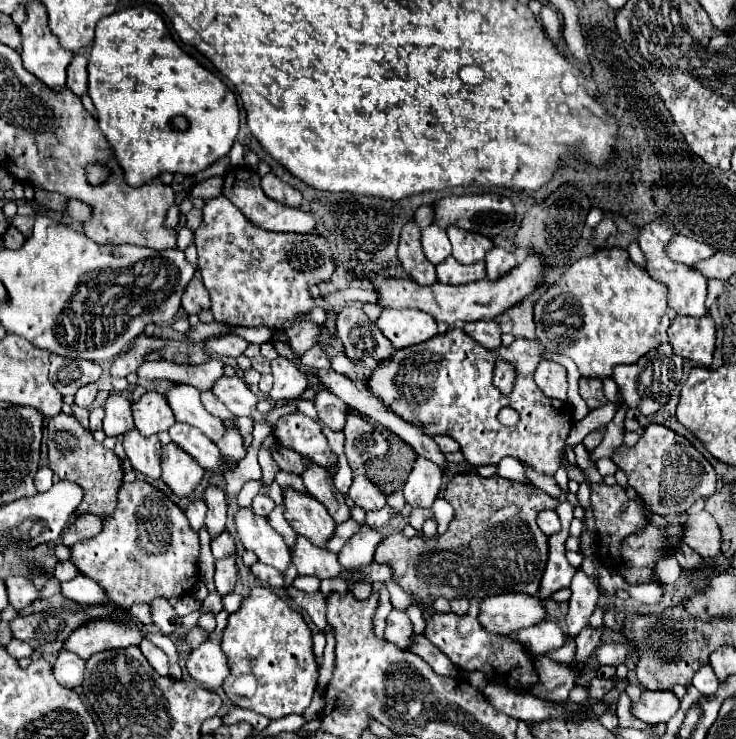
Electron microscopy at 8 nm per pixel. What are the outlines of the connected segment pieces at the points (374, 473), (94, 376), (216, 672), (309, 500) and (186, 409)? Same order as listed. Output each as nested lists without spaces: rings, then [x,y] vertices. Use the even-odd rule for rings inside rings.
[[[385,433],[385,437],[391,443],[387,457],[371,459],[365,469],[367,469],[367,477],[385,495],[391,495],[395,491],[403,489],[403,485],[413,469],[413,463],[417,459],[417,453],[403,439],[399,439],[395,433]]]
[[[51,355],[49,361],[51,361],[51,367],[49,367],[51,383],[59,389],[63,397],[75,395],[79,387],[87,383],[95,383],[101,377],[101,367],[87,359]]]
[[[205,641],[199,647],[191,649],[185,665],[189,675],[205,687],[221,687],[223,681],[229,677],[225,655],[213,641]]]
[[[283,489],[285,497],[285,519],[289,525],[307,537],[315,547],[325,549],[327,541],[335,533],[335,523],[331,521],[331,515],[319,501],[315,501],[311,495],[297,493],[293,489]]]
[[[173,385],[171,389],[167,389],[165,393],[175,419],[187,425],[193,425],[197,429],[201,429],[211,441],[219,441],[221,435],[225,433],[223,421],[213,417],[199,399],[199,391],[195,387],[189,385]]]

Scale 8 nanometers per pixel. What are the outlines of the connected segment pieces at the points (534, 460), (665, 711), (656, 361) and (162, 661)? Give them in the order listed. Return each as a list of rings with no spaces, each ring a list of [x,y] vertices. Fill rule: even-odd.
[[[453,329],[447,331],[445,335],[437,335],[431,341],[425,341],[423,345],[413,345],[411,349],[399,349],[395,351],[395,357],[391,361],[383,361],[379,369],[369,379],[369,389],[375,391],[401,419],[407,423],[413,423],[421,427],[427,435],[449,435],[461,445],[461,453],[471,465],[497,465],[503,457],[515,457],[523,465],[529,465],[541,475],[555,475],[561,465],[567,467],[569,479],[583,483],[585,475],[577,465],[569,465],[569,461],[563,455],[563,447],[567,443],[573,417],[571,417],[571,405],[567,401],[551,401],[541,393],[541,389],[533,381],[533,371],[535,365],[541,361],[541,345],[539,341],[529,341],[529,339],[515,339],[509,345],[509,355],[507,361],[517,365],[517,381],[515,387],[509,395],[501,395],[495,385],[491,383],[493,379],[493,365],[499,355],[491,355],[489,349],[483,345],[475,343],[471,337],[463,333],[463,329]],[[429,371],[437,371],[437,377],[433,381],[433,391],[429,395]],[[501,407],[513,407],[519,413],[519,425],[515,427],[505,427],[497,421],[497,413]]]
[[[643,691],[639,701],[631,703],[631,713],[645,723],[667,723],[679,709],[679,699],[671,691]]]
[[[663,343],[657,349],[651,349],[645,357],[641,357],[633,365],[617,365],[613,369],[611,377],[617,383],[617,387],[623,395],[623,403],[627,407],[639,409],[641,415],[651,415],[651,413],[655,413],[655,411],[659,411],[667,405],[667,401],[671,399],[675,387],[681,383],[683,359],[673,353],[669,343]]]
[[[143,639],[139,643],[141,647],[141,653],[147,657],[147,661],[151,663],[151,667],[159,673],[159,675],[169,675],[169,661],[167,661],[167,655],[157,647],[153,645],[149,639]]]

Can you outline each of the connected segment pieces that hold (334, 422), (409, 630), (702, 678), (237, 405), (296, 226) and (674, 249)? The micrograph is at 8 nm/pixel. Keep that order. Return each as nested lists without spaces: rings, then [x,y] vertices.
[[[323,391],[323,393],[317,393],[313,397],[313,403],[315,403],[315,409],[317,409],[319,419],[331,431],[341,431],[343,429],[345,417],[347,417],[347,405],[339,397],[335,397],[329,391]]]
[[[397,609],[391,611],[391,615],[387,617],[385,639],[393,641],[393,643],[403,641],[403,647],[399,647],[399,649],[411,651],[411,647],[413,647],[413,625],[411,625],[405,611],[397,611]]]
[[[703,665],[703,667],[695,673],[693,685],[699,689],[699,693],[703,693],[703,695],[707,695],[707,697],[717,691],[719,683],[715,681],[715,673],[713,673],[711,665]]]
[[[233,375],[233,377],[221,377],[215,385],[213,385],[213,389],[211,389],[225,405],[227,405],[227,409],[233,413],[233,415],[237,415],[237,417],[241,417],[241,415],[245,415],[245,417],[249,417],[251,415],[251,411],[257,407],[257,403],[259,403],[259,397],[249,389],[249,385],[243,381],[243,379],[239,379],[237,375]]]
[[[245,167],[229,169],[225,173],[225,183],[223,183],[221,195],[225,195],[247,217],[247,221],[251,221],[253,225],[257,225],[265,231],[273,231],[273,233],[309,233],[309,231],[315,229],[315,219],[313,219],[311,213],[305,213],[301,209],[291,209],[287,205],[279,205],[277,201],[271,201],[269,197],[265,197],[265,193],[259,189],[259,175],[251,169],[245,169]]]
[[[675,235],[667,247],[665,247],[665,253],[671,261],[679,261],[679,263],[685,263],[685,265],[691,265],[695,261],[701,261],[701,259],[707,259],[711,257],[713,249],[705,243],[699,243],[695,239],[689,239],[689,237],[683,237],[683,235]]]

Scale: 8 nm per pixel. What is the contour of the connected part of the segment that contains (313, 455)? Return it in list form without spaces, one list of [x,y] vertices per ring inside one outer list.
[[[301,411],[281,417],[273,427],[273,437],[279,445],[309,457],[323,467],[331,467],[337,461],[337,455],[327,445],[321,425]]]

